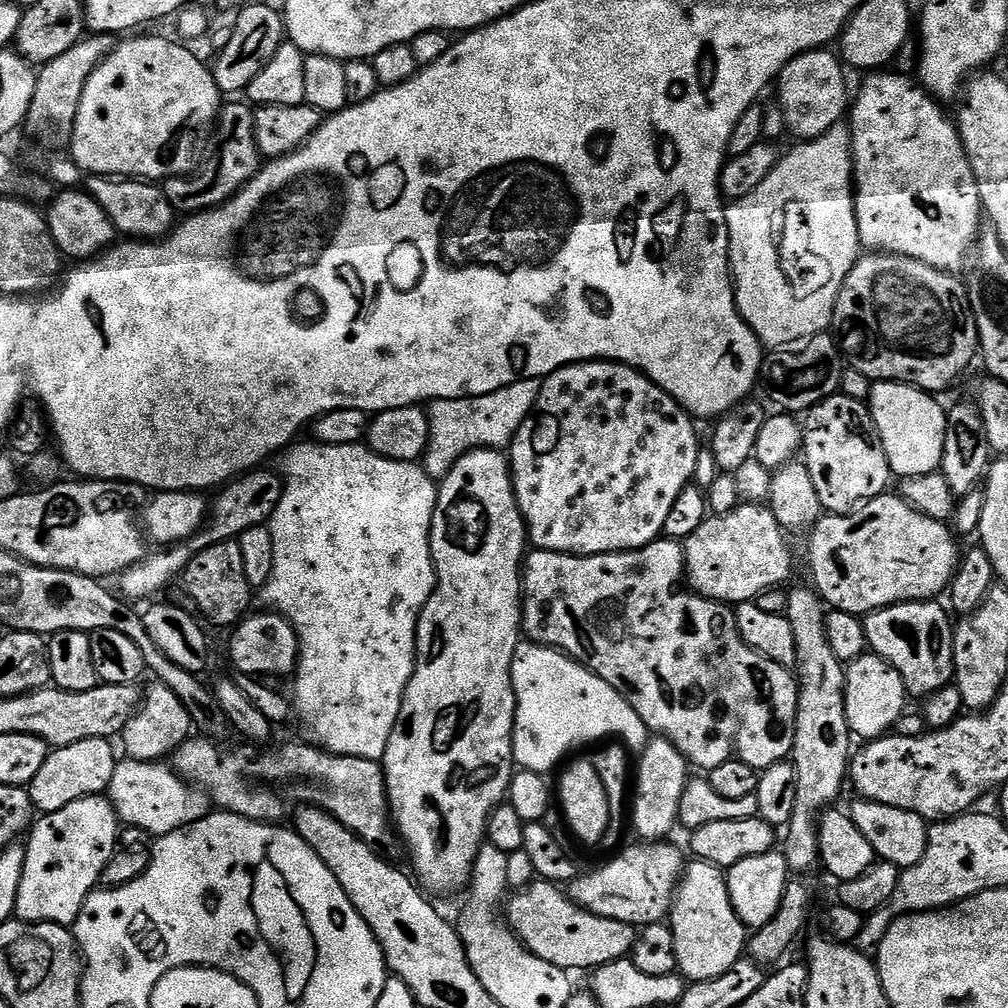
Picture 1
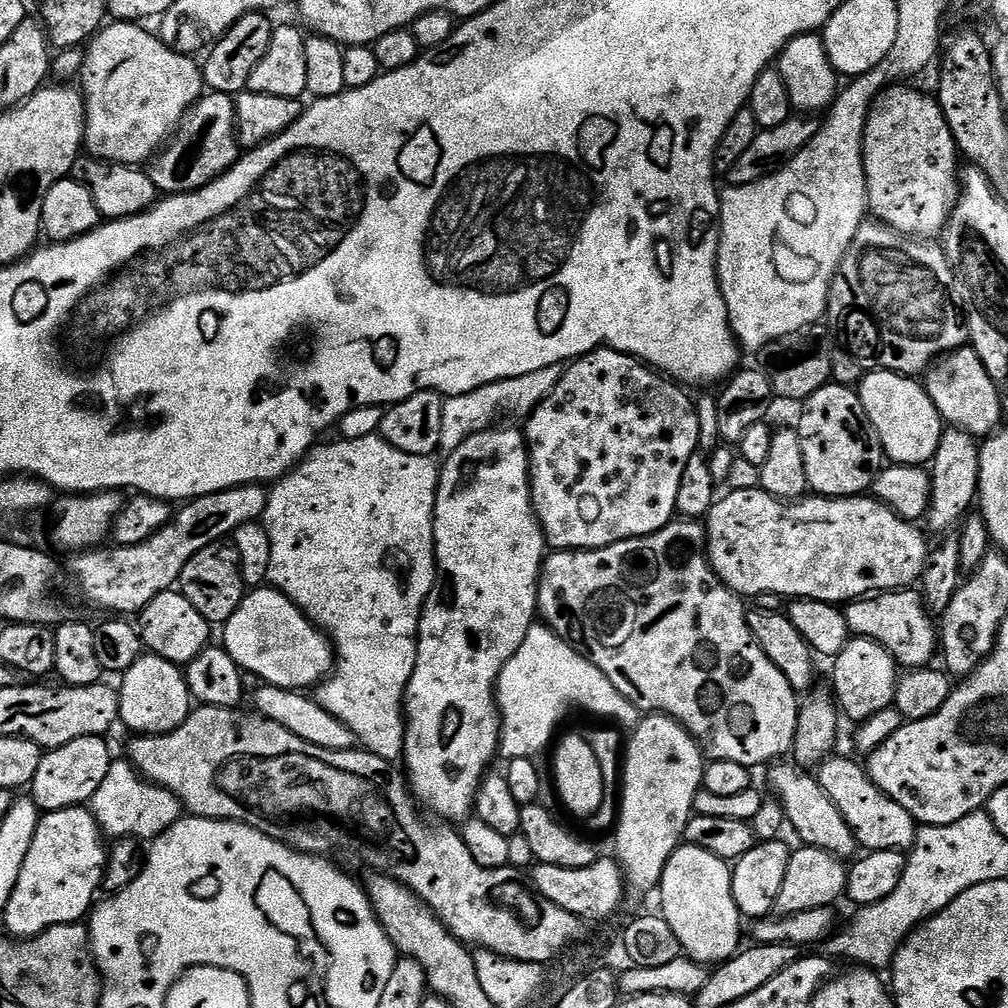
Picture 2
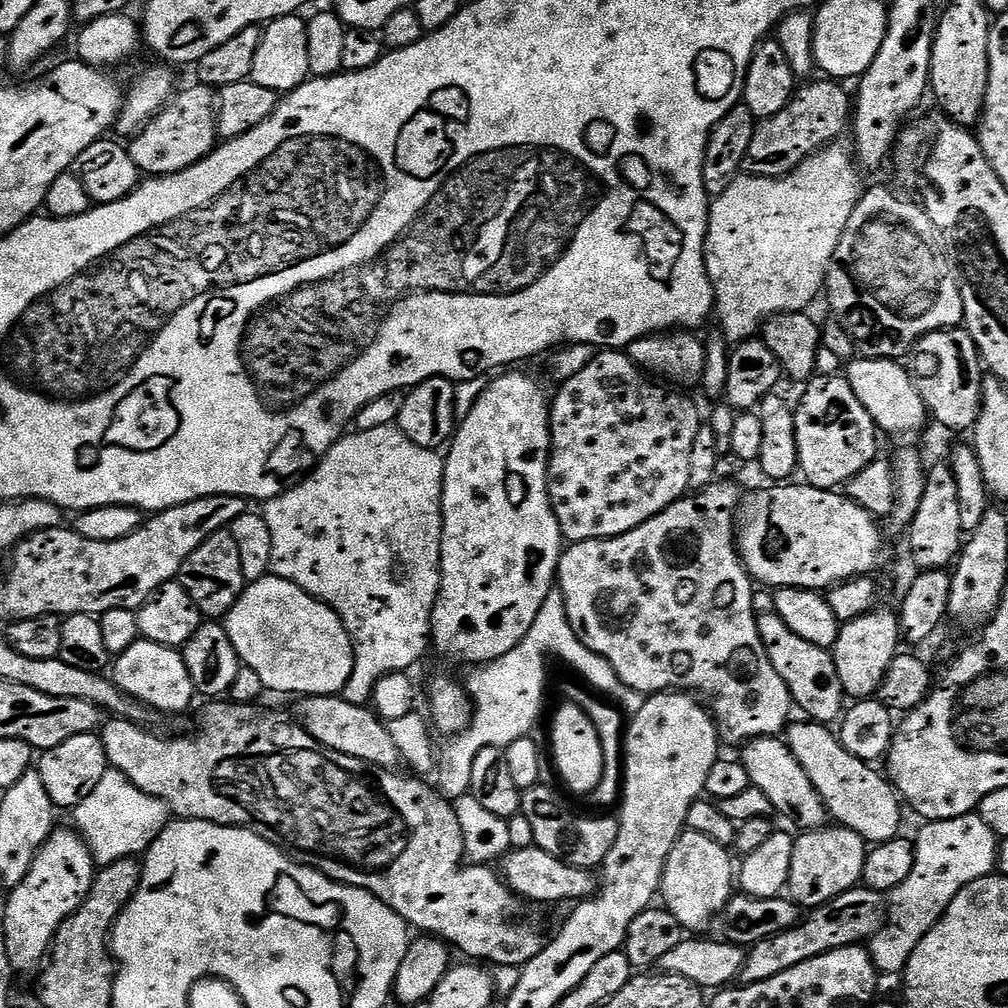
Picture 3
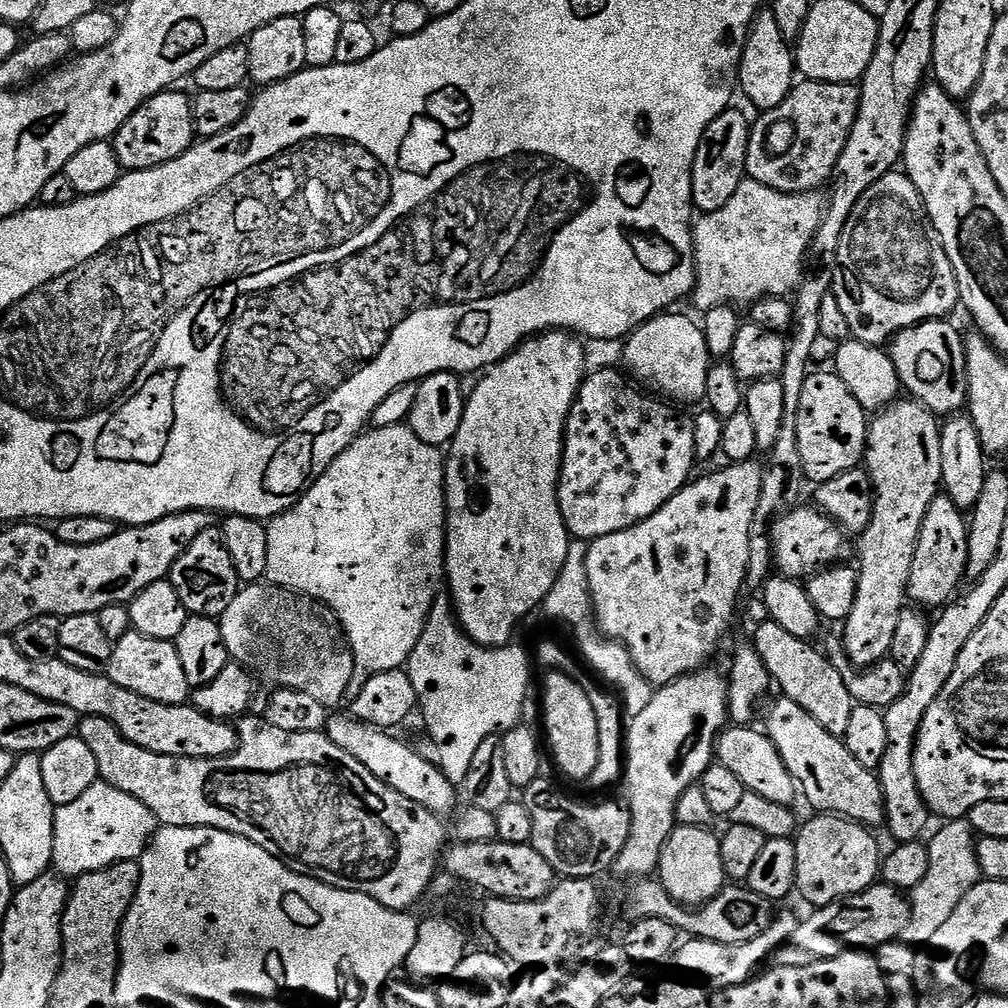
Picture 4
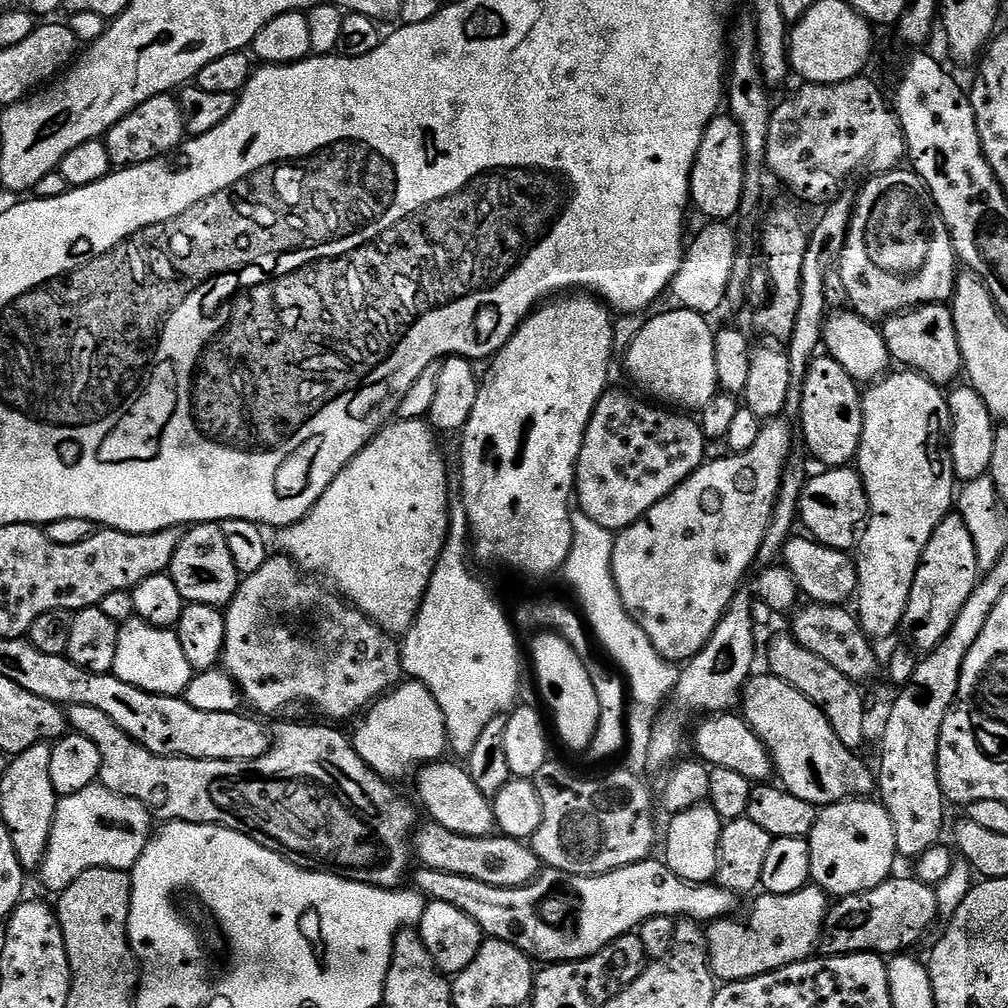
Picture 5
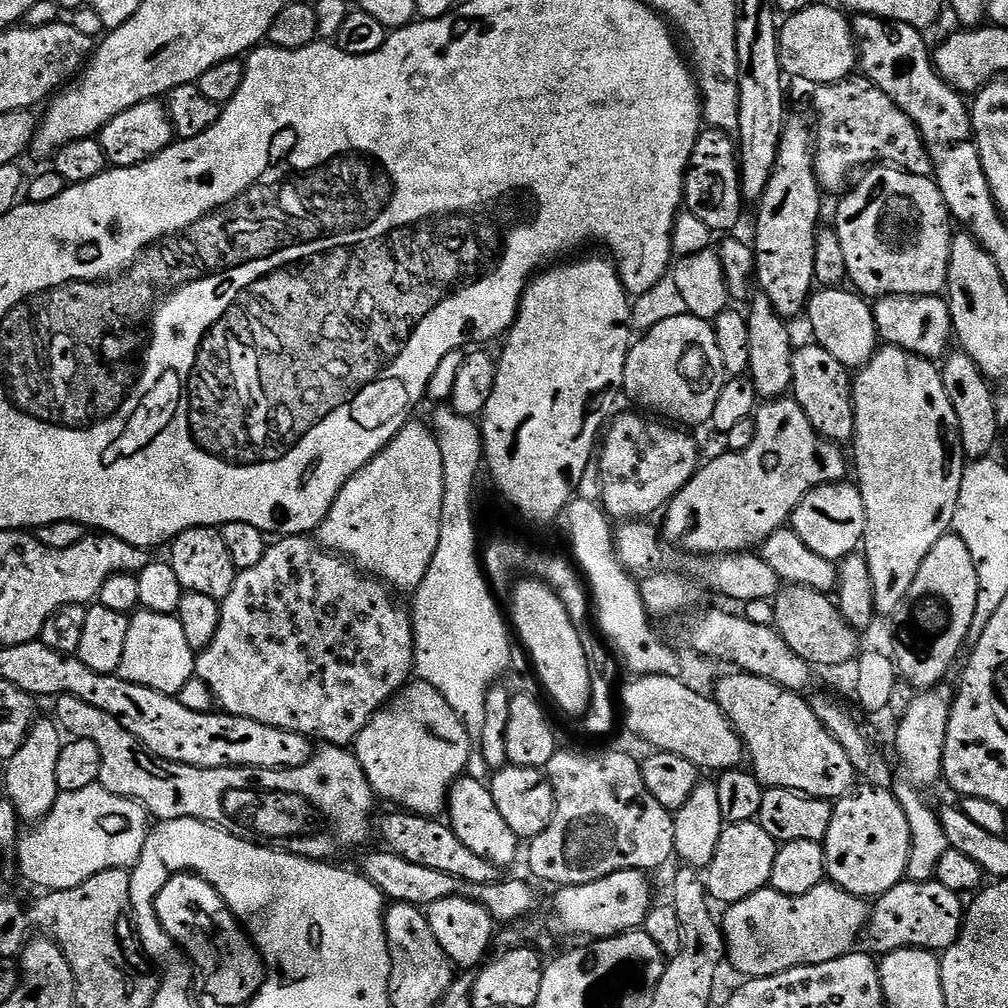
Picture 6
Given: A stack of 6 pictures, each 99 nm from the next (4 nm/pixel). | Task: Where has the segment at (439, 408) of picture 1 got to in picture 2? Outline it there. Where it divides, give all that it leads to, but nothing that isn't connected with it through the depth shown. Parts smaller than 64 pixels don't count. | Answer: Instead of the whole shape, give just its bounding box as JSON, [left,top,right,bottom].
[440,364,564,453]

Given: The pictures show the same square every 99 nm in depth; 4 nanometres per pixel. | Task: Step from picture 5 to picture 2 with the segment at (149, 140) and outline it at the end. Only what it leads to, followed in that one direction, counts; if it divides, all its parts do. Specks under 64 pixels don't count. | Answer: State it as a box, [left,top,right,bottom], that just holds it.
[146,91,242,193]

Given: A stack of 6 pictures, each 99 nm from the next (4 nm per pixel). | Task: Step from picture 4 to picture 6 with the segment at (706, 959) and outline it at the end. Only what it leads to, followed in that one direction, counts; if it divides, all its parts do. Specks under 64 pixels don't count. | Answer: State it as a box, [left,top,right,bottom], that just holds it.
[722,882,870,978]

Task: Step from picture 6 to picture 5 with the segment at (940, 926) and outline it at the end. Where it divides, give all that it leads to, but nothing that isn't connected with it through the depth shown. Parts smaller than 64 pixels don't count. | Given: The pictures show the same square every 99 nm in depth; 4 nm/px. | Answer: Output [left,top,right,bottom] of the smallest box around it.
[822,878,938,958]

